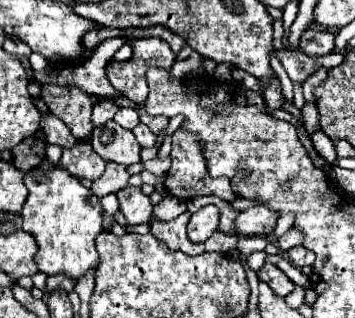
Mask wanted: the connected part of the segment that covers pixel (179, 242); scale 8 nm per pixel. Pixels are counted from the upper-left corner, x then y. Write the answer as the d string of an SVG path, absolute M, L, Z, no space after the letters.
M184 212L178 218L168 220L168 222L154 220L154 222L150 222L150 232L156 238L160 238L160 242L164 242L170 250L180 250L180 252L184 252L188 256L204 254L204 243L190 242L190 238L186 234L188 218L190 218L190 212Z

